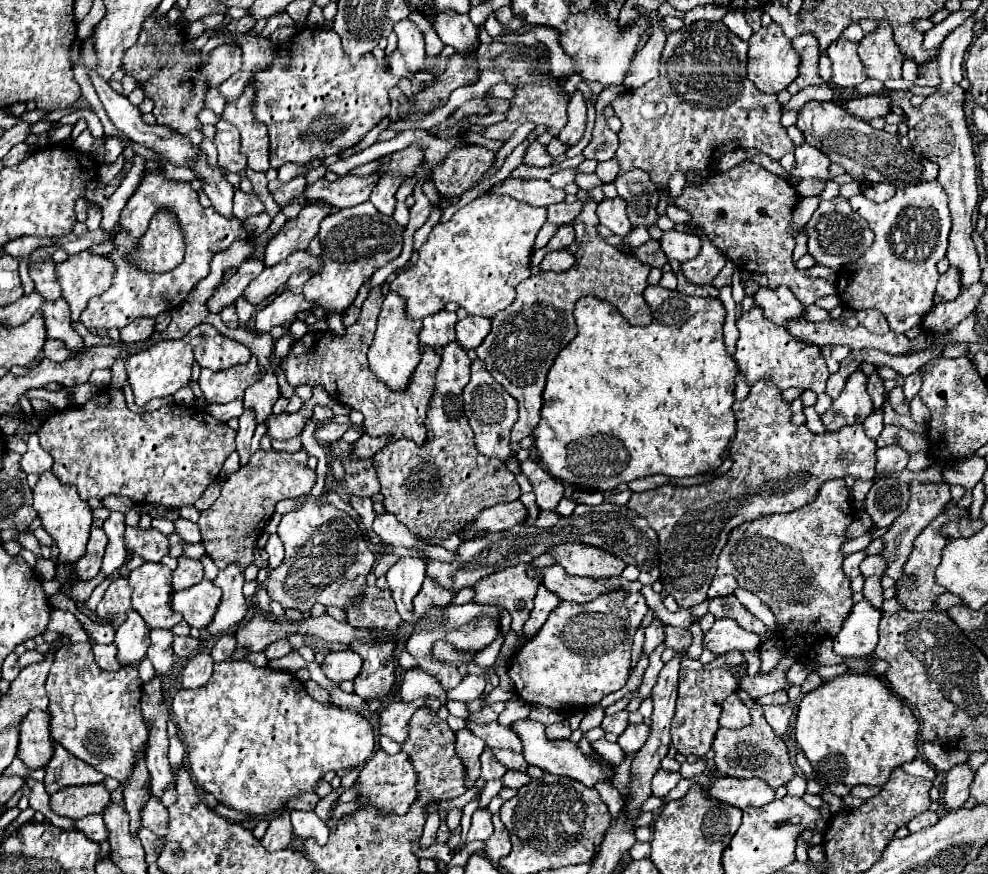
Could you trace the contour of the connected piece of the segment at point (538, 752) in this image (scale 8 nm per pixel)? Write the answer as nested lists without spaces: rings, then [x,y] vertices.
[[[520,719],[520,721],[514,721],[512,723],[512,731],[516,731],[516,735],[520,735],[520,741],[524,745],[524,759],[530,763],[530,765],[536,765],[540,767],[542,771],[548,771],[552,775],[562,775],[562,777],[570,777],[570,779],[576,779],[580,781],[582,785],[586,787],[594,787],[596,783],[600,781],[606,781],[610,779],[606,775],[606,771],[600,767],[600,765],[594,765],[592,761],[588,761],[580,747],[568,739],[562,739],[562,741],[550,741],[544,733],[544,725],[538,723],[538,721],[532,721],[532,719]]]

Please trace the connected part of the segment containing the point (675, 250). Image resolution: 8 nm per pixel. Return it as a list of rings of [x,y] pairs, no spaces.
[[[676,229],[664,231],[662,239],[660,239],[660,247],[666,253],[666,257],[676,259],[680,263],[698,257],[700,245],[702,243],[700,243],[700,239],[696,235],[682,233],[682,231],[676,231]]]

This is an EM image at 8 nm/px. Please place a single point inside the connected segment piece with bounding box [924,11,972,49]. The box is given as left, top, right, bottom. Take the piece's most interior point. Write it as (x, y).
(938, 33)

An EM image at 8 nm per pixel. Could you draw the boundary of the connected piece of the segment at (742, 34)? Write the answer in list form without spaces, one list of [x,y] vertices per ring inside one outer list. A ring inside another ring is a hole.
[[[728,11],[726,17],[724,17],[724,25],[726,25],[732,33],[736,33],[740,39],[744,39],[744,41],[748,41],[750,35],[752,35],[752,29],[750,29],[750,25],[746,23],[742,11]]]

